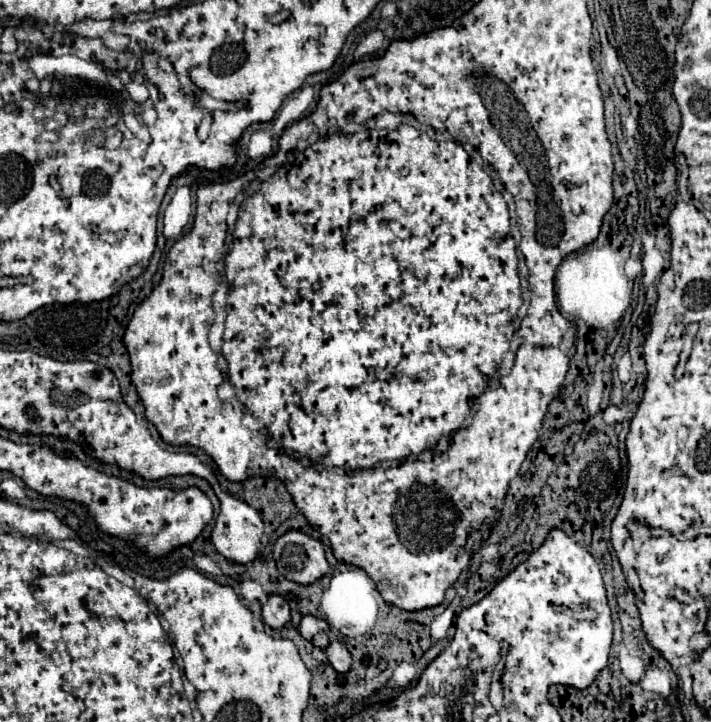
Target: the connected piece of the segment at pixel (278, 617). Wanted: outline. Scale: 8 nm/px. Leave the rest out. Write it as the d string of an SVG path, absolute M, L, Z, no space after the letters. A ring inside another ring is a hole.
M268 596L262 606L262 618L270 628L284 628L290 622L290 606L282 596Z

